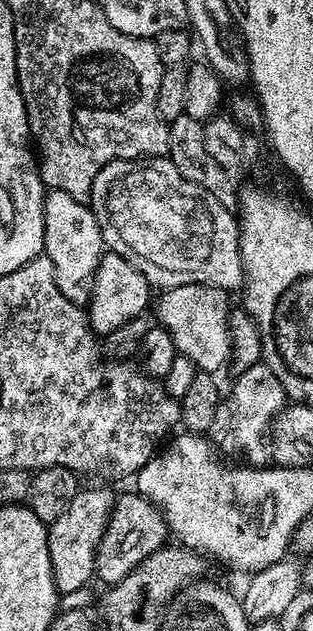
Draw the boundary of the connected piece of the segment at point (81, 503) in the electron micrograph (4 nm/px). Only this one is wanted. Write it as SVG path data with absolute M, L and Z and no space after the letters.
M94 486L91 490L79 489L78 495L56 516L56 520L48 526L48 552L52 560L54 583L59 595L74 594L89 584L95 577L98 565L98 546L110 523L110 513L114 511L115 491L105 490L102 486Z

